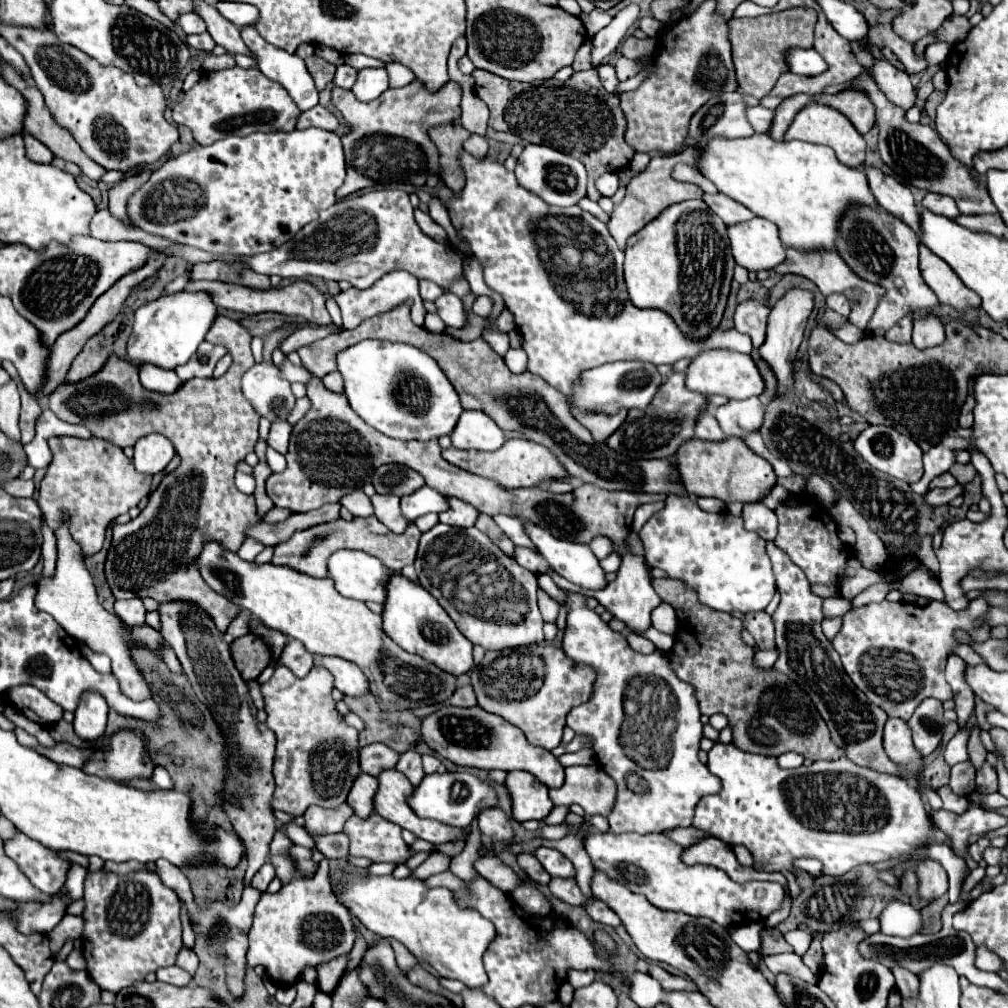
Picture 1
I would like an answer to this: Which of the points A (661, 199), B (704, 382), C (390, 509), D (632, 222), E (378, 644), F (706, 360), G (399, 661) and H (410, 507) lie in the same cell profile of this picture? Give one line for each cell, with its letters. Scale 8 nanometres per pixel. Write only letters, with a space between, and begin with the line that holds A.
A D
B F
C
E G
H

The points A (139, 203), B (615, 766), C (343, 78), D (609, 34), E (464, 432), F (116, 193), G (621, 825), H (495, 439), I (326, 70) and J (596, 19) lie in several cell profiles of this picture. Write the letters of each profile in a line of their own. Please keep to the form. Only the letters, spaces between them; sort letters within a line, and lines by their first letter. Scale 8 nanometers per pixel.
A
B G
C
D
E H
F
I
J

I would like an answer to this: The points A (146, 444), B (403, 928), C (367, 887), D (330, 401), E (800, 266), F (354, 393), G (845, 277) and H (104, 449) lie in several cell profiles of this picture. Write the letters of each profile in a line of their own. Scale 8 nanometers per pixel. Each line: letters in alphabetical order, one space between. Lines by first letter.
A
B C
D
E G
F
H

